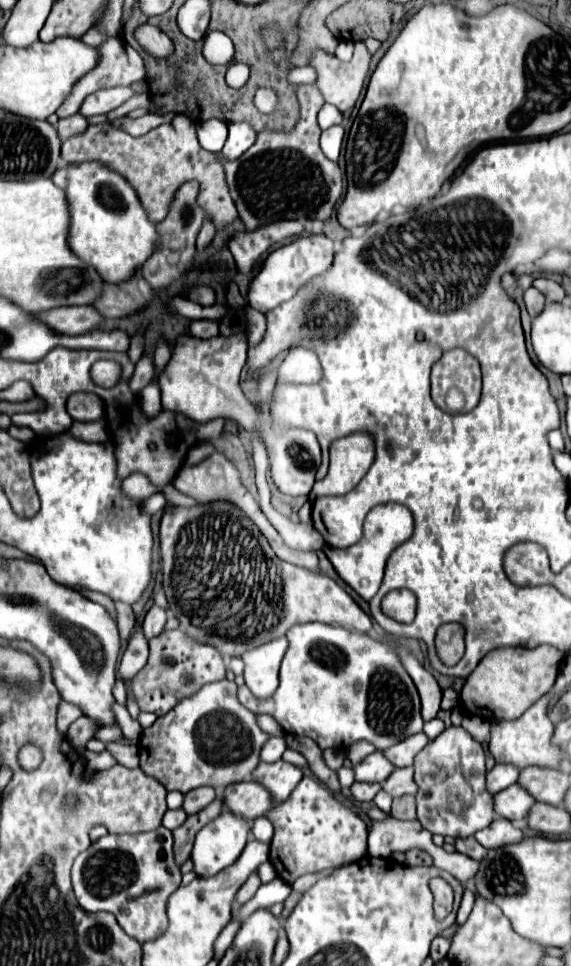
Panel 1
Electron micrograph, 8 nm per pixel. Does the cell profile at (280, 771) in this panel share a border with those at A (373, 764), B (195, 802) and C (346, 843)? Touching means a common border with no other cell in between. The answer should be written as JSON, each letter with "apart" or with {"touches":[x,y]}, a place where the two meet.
{"A":"apart","B":"apart","C":{"touches":[292,790]}}

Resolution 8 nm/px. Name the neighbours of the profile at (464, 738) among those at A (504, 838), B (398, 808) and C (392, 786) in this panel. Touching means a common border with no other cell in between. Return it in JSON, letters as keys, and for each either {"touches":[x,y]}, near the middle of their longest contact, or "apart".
{"A":{"touches":[485,827]},"B":{"touches":[416,807]},"C":{"touches":[416,785]}}

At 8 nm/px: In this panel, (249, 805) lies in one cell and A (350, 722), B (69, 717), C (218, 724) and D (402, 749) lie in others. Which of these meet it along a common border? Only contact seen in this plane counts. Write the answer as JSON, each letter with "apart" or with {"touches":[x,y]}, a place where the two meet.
{"A":"apart","B":"apart","C":{"touches":[237,782]},"D":"apart"}

